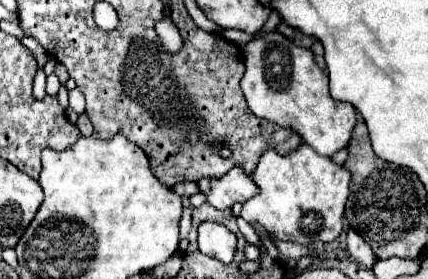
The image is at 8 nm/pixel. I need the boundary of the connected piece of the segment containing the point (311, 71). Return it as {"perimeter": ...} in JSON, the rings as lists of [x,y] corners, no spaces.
{"perimeter":[[[268,32],[246,44],[244,64],[246,74],[242,78],[242,92],[258,118],[296,132],[302,142],[322,156],[332,156],[348,146],[356,126],[356,110],[350,104],[334,102],[330,98],[328,74],[318,68],[310,50],[294,46],[278,32]]]}

